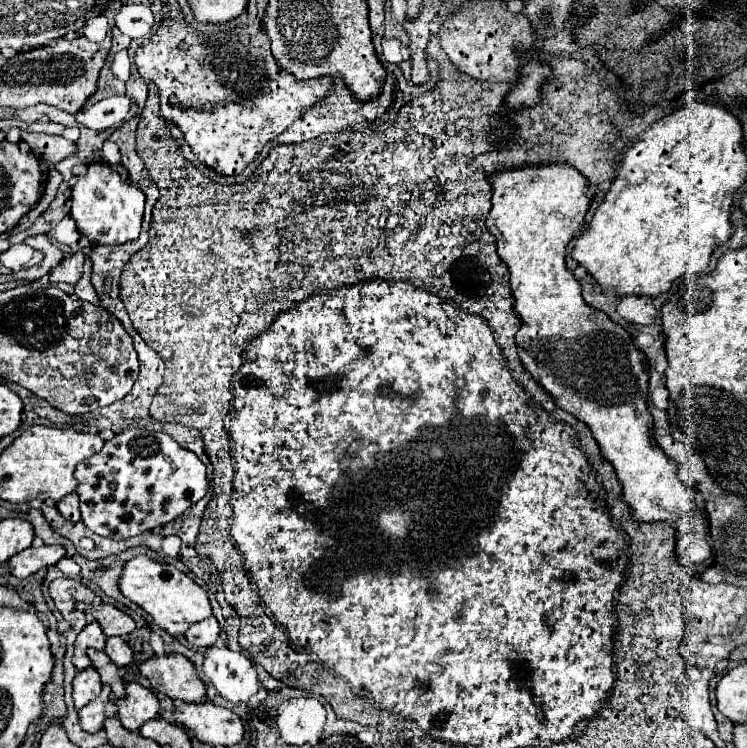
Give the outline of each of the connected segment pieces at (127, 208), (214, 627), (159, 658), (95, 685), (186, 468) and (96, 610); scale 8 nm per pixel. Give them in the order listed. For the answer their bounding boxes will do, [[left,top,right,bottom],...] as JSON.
[[70,163,144,245],[186,617,220,647],[140,655,206,703],[72,667,102,709],[76,429,208,539],[82,603,136,637]]

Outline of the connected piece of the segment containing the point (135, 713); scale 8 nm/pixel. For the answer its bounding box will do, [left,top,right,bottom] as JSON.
[116,683,158,731]

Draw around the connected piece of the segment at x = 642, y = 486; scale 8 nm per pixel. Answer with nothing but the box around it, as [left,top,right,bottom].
[486,165,712,567]

